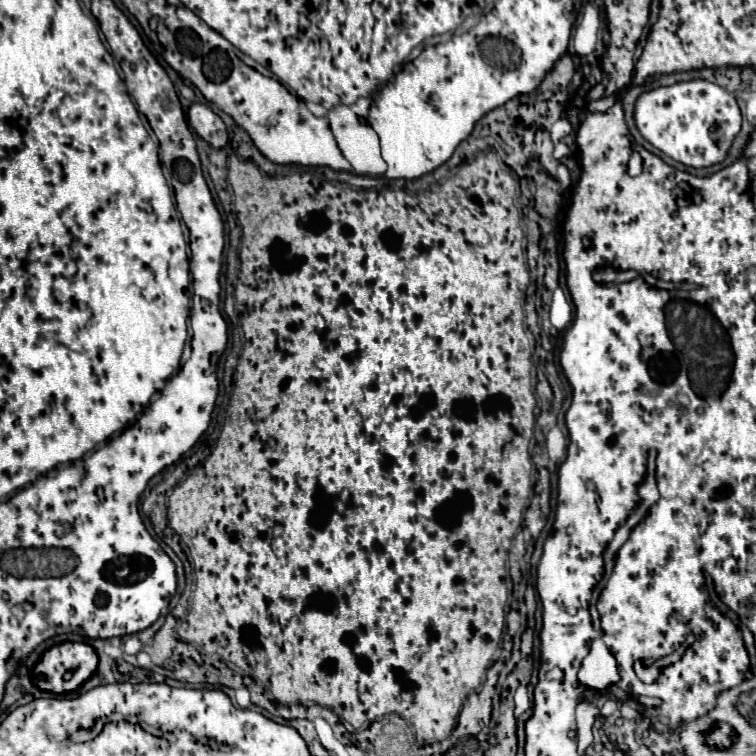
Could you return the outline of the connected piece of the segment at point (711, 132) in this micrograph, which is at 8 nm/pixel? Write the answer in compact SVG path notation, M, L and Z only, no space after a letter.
M706 80L680 82L642 94L634 120L654 148L690 168L710 168L724 162L742 128L742 112L734 94L724 90L724 122L720 122L720 86Z

